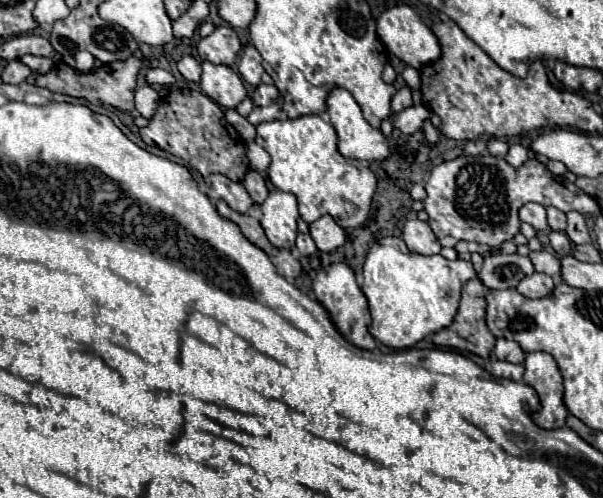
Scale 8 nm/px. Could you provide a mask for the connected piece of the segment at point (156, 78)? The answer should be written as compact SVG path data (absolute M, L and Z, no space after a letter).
M151 68L145 74L145 78L149 84L159 84L159 86L173 86L175 84L175 76L163 68Z

